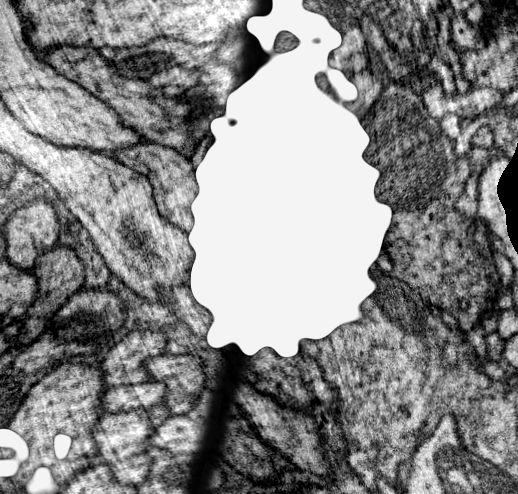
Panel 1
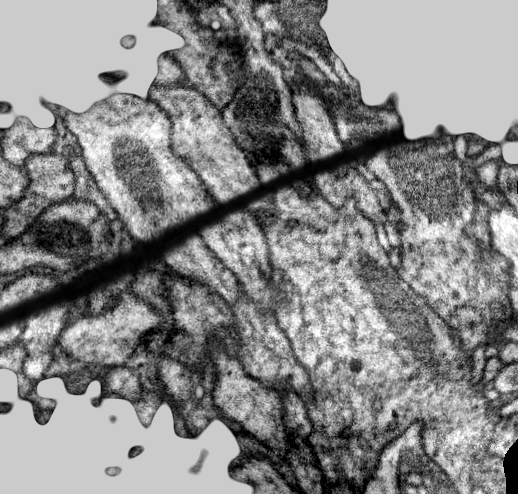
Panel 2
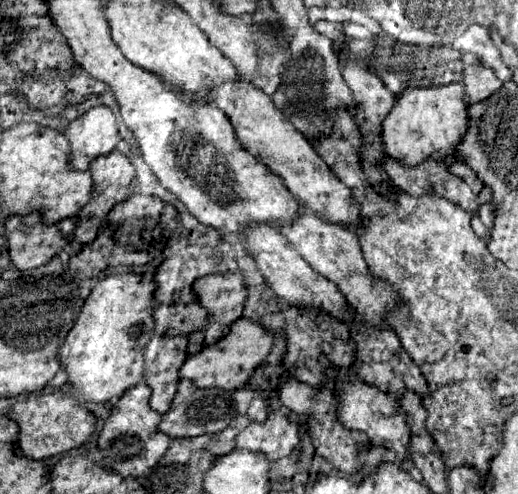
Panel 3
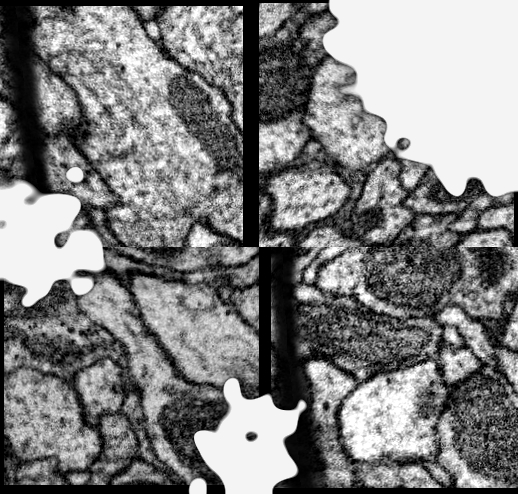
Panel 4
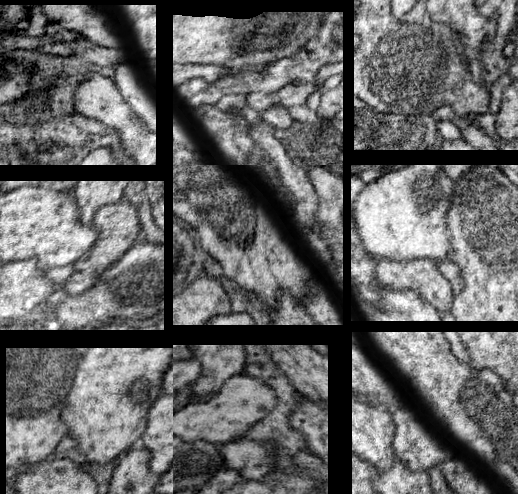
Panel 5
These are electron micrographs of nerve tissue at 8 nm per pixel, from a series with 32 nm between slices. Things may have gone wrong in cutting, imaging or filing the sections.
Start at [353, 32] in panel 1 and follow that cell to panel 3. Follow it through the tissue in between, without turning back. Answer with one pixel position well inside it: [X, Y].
[475, 39]

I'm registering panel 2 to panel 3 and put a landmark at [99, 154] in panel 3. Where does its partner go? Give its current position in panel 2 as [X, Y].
[39, 150]

